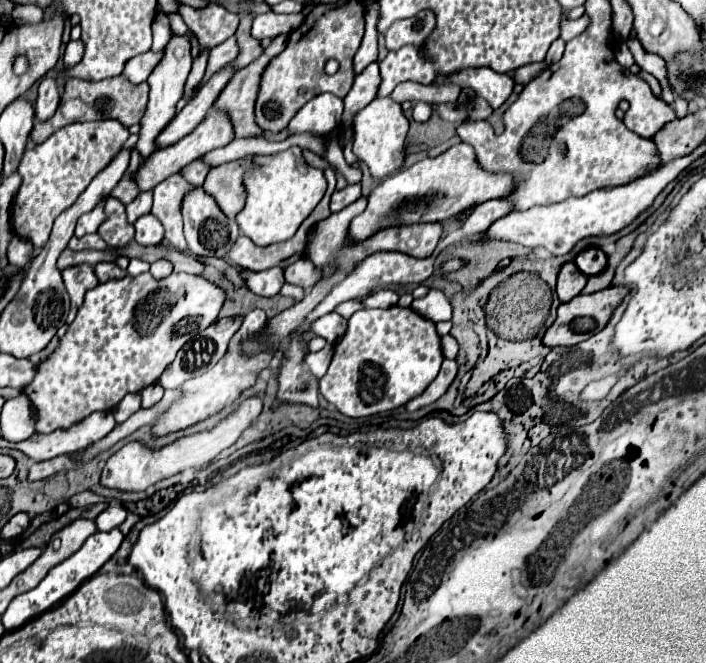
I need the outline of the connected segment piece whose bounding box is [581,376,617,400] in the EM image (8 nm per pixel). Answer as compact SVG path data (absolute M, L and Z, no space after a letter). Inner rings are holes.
M615 376L603 378L601 382L593 382L593 384L589 384L589 386L583 390L581 398L583 398L583 400L601 400L601 398L607 396L607 392L611 390L611 386L613 386L615 382L617 382Z

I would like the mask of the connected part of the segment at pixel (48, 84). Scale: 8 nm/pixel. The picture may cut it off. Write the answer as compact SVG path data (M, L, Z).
M43 78L39 84L39 94L35 102L35 118L37 120L49 120L59 106L59 88L55 78Z

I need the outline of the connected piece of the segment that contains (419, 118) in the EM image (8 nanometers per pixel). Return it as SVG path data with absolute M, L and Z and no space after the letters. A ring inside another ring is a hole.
M415 102L413 104L413 120L415 122L427 122L431 118L431 112L433 112L433 108L425 102Z

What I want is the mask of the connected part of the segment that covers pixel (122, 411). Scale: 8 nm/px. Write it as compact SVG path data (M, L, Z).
M127 394L113 410L113 416L115 416L115 422L121 424L125 422L131 414L135 414L139 410L139 402L141 402L141 396L139 394Z

